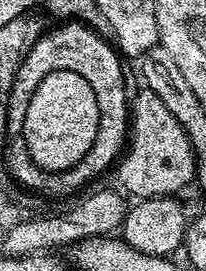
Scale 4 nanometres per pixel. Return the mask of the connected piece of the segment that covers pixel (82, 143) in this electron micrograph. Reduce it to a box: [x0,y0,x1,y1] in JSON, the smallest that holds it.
[21,70,99,172]

